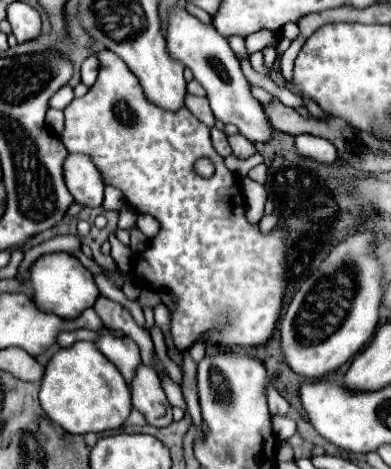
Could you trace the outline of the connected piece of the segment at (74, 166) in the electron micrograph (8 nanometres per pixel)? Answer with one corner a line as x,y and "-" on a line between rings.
70,154
64,162
64,178
74,200
86,208
98,208
104,196
100,172
84,154

